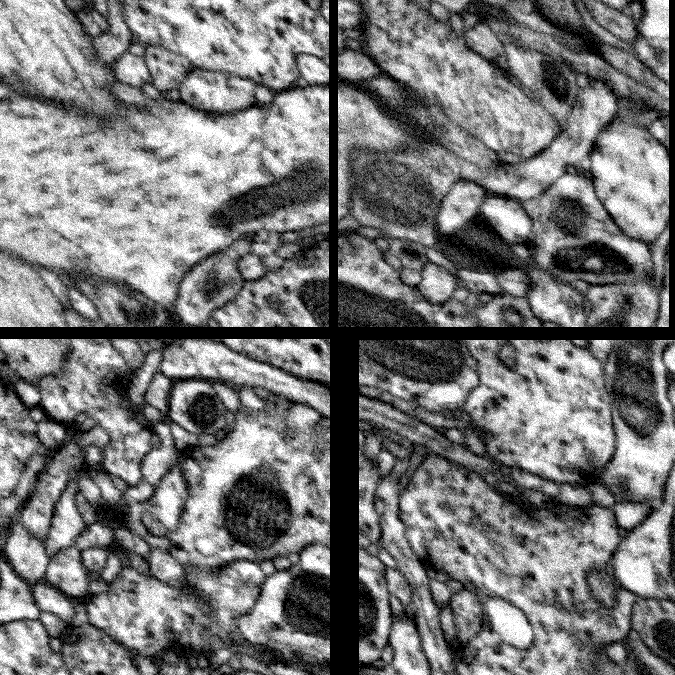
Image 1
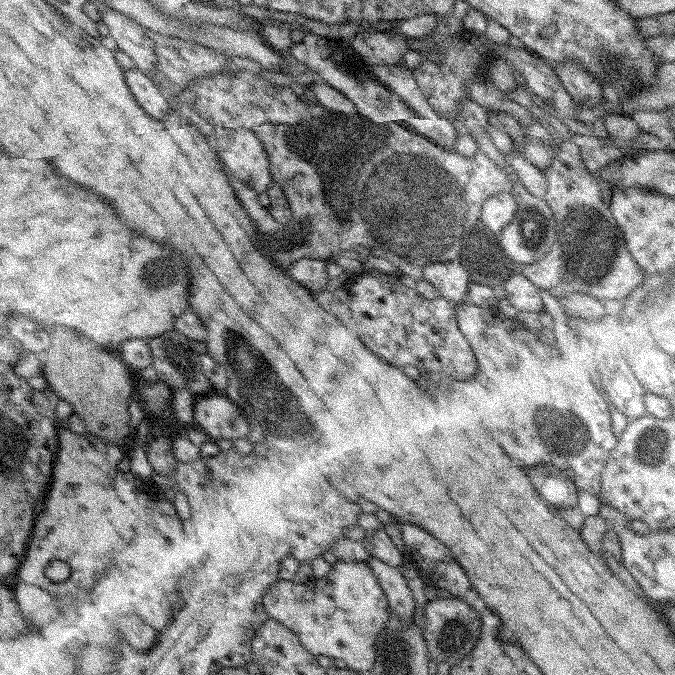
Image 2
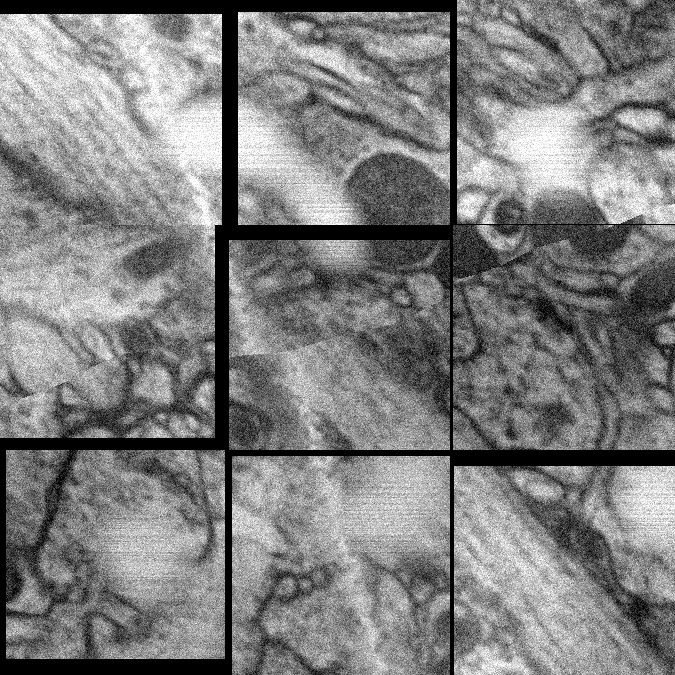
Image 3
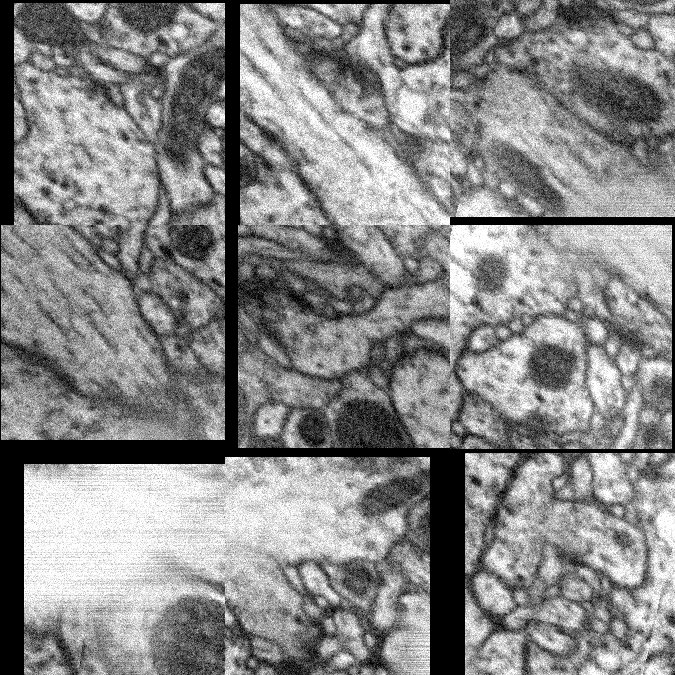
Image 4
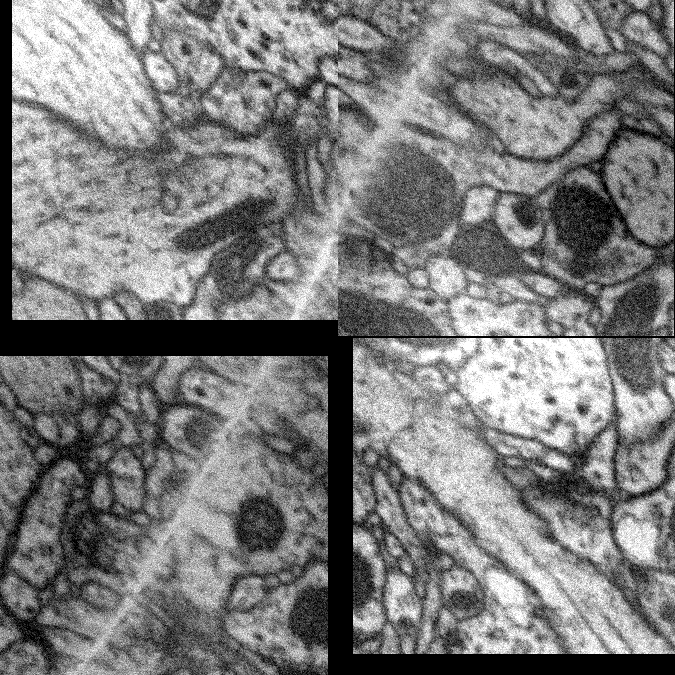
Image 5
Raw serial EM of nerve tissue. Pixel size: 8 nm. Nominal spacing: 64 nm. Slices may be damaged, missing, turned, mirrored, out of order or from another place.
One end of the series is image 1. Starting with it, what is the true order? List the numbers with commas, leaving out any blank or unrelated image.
1, 5, 4, 3, 2

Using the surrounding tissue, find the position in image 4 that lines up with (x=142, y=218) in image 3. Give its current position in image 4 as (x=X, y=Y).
(x=155, y=418)

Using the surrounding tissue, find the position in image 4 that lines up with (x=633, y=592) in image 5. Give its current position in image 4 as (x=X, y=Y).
(x=405, y=160)

